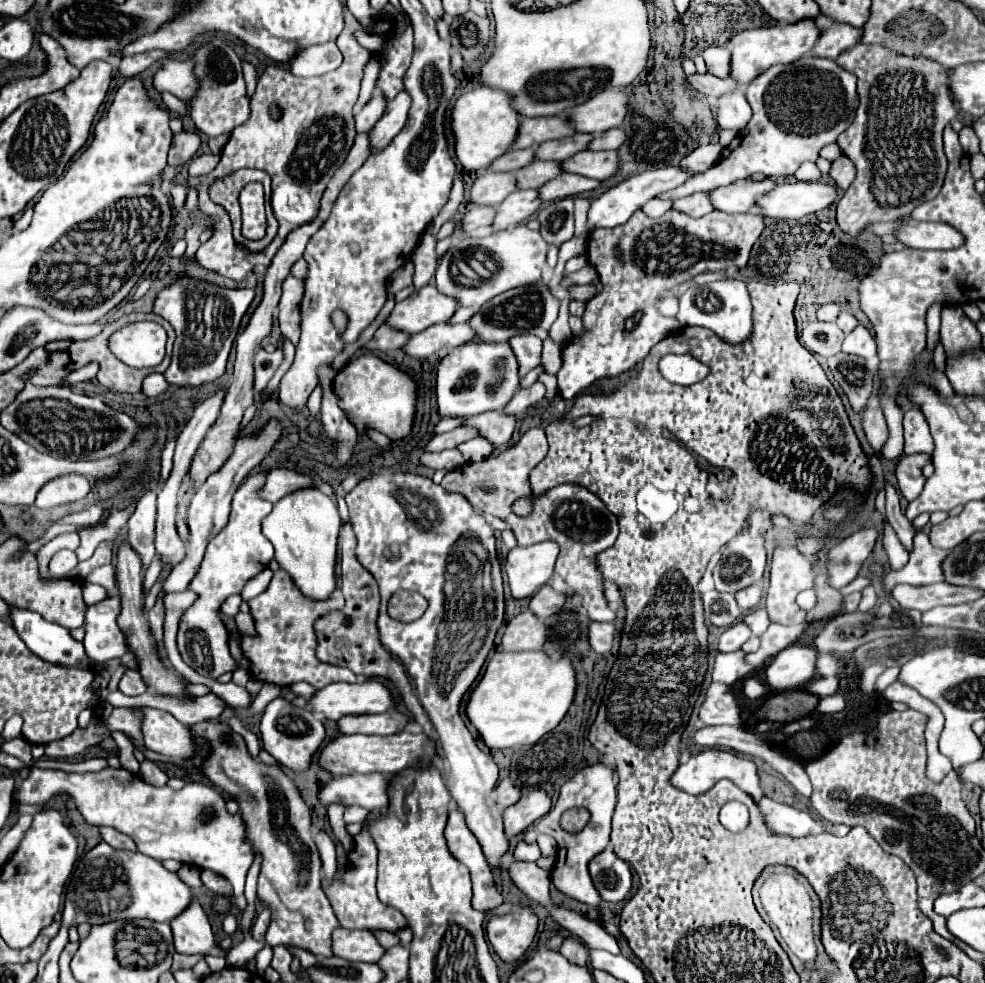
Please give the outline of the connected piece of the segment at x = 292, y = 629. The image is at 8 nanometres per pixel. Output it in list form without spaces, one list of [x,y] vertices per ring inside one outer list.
[[[278,570],[272,576],[270,586],[256,598],[248,600],[250,616],[254,620],[256,636],[242,634],[242,654],[250,664],[250,676],[258,682],[270,682],[280,688],[296,684],[296,682],[308,682],[316,690],[322,686],[328,686],[332,682],[356,682],[356,674],[342,666],[330,666],[316,658],[316,634],[314,634],[314,622],[326,614],[326,610],[342,610],[344,598],[340,588],[332,592],[332,596],[324,602],[308,600],[296,590],[294,582],[284,570]]]

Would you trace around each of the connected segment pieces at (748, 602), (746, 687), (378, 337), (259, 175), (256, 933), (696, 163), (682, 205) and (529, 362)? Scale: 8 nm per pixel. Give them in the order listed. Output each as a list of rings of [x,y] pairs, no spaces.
[[[754,584],[754,586],[748,586],[746,590],[740,590],[740,592],[734,594],[734,596],[736,596],[736,602],[738,602],[738,606],[740,606],[742,610],[752,610],[752,608],[760,602],[762,590],[760,590],[758,584]]]
[[[749,676],[744,679],[742,689],[744,695],[751,700],[755,700],[763,696],[766,692],[764,685],[753,676]]]
[[[382,324],[374,338],[364,346],[366,350],[372,350],[372,352],[388,352],[388,350],[398,350],[402,348],[406,342],[408,342],[410,334],[402,334],[402,330],[394,330],[390,324]]]
[[[238,170],[218,182],[218,202],[220,204],[240,204],[238,194],[250,182],[262,182],[266,200],[270,200],[270,176],[262,170]]]
[[[265,907],[264,910],[256,916],[252,927],[252,936],[256,940],[265,939],[265,932],[269,925],[270,917],[271,912],[268,907]]]
[[[710,142],[710,144],[700,144],[692,154],[688,154],[680,164],[678,168],[696,176],[700,172],[704,172],[706,168],[710,168],[714,162],[718,162],[720,158],[720,152],[722,152],[722,146],[718,142]]]
[[[696,192],[696,194],[690,194],[686,198],[680,198],[680,200],[676,200],[676,204],[672,208],[684,210],[684,214],[694,216],[694,218],[704,216],[704,214],[714,210],[714,206],[710,202],[710,192]]]
[[[514,336],[510,338],[510,346],[518,358],[520,364],[520,378],[526,376],[532,368],[540,366],[540,354],[542,354],[542,340],[538,336]]]

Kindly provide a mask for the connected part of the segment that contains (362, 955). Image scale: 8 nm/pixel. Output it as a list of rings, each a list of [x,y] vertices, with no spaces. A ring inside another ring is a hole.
[[[338,928],[334,930],[334,954],[344,960],[354,962],[378,962],[382,954],[386,954],[386,948],[380,946],[376,936],[366,930],[346,930]]]

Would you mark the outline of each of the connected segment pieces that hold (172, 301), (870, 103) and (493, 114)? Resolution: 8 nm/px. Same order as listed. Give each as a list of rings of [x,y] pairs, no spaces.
[[[180,278],[180,282],[164,288],[154,302],[154,312],[166,318],[176,330],[174,356],[164,374],[166,380],[178,386],[200,386],[220,378],[226,370],[226,360],[240,330],[240,322],[254,296],[254,290],[226,290],[192,278]]]
[[[860,44],[840,54],[836,62],[858,76],[860,106],[850,128],[838,138],[840,148],[856,164],[858,174],[854,184],[836,204],[838,228],[848,236],[858,236],[874,222],[908,218],[918,204],[932,200],[940,192],[946,178],[942,132],[948,122],[956,118],[956,108],[948,94],[946,68],[928,58],[902,58],[902,54],[894,54],[894,50],[886,50],[886,46]]]
[[[478,86],[456,100],[452,108],[452,130],[456,136],[456,156],[462,162],[464,170],[488,170],[496,158],[510,150],[520,126],[520,114],[512,108],[512,100],[512,94],[488,86]]]

